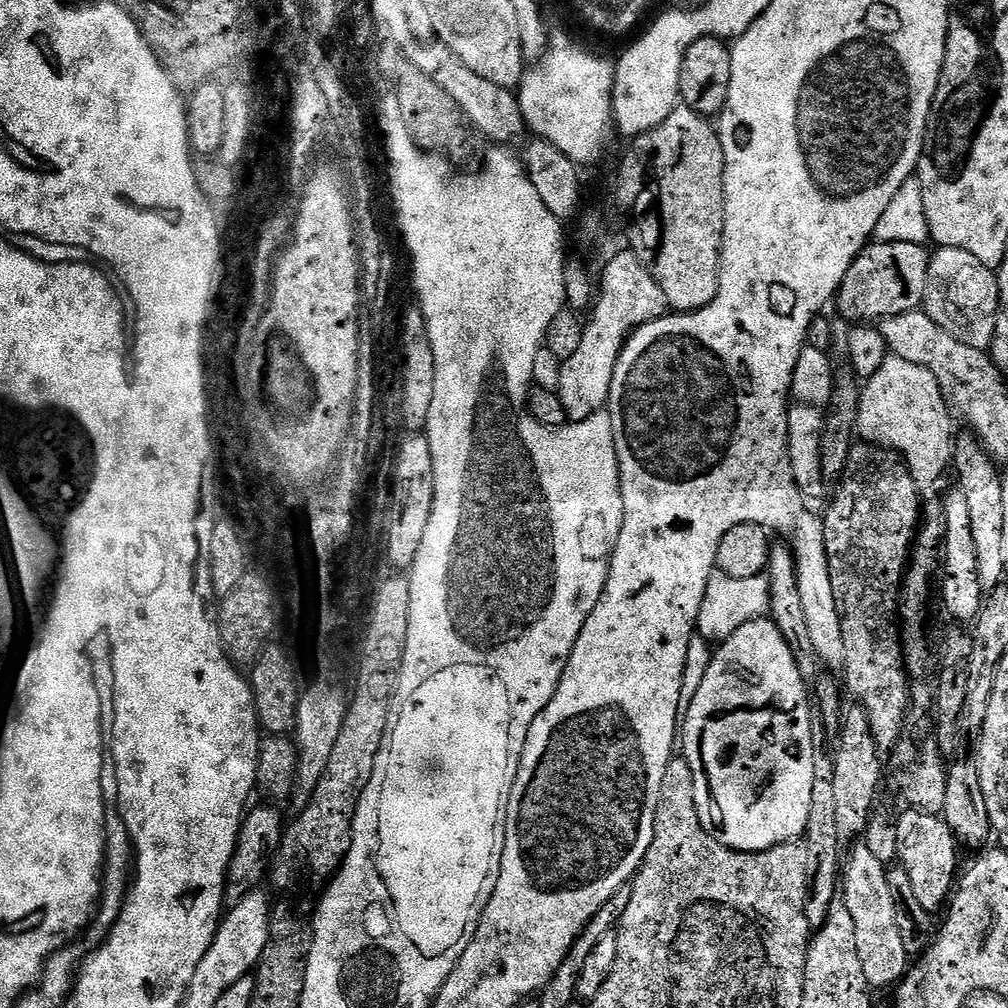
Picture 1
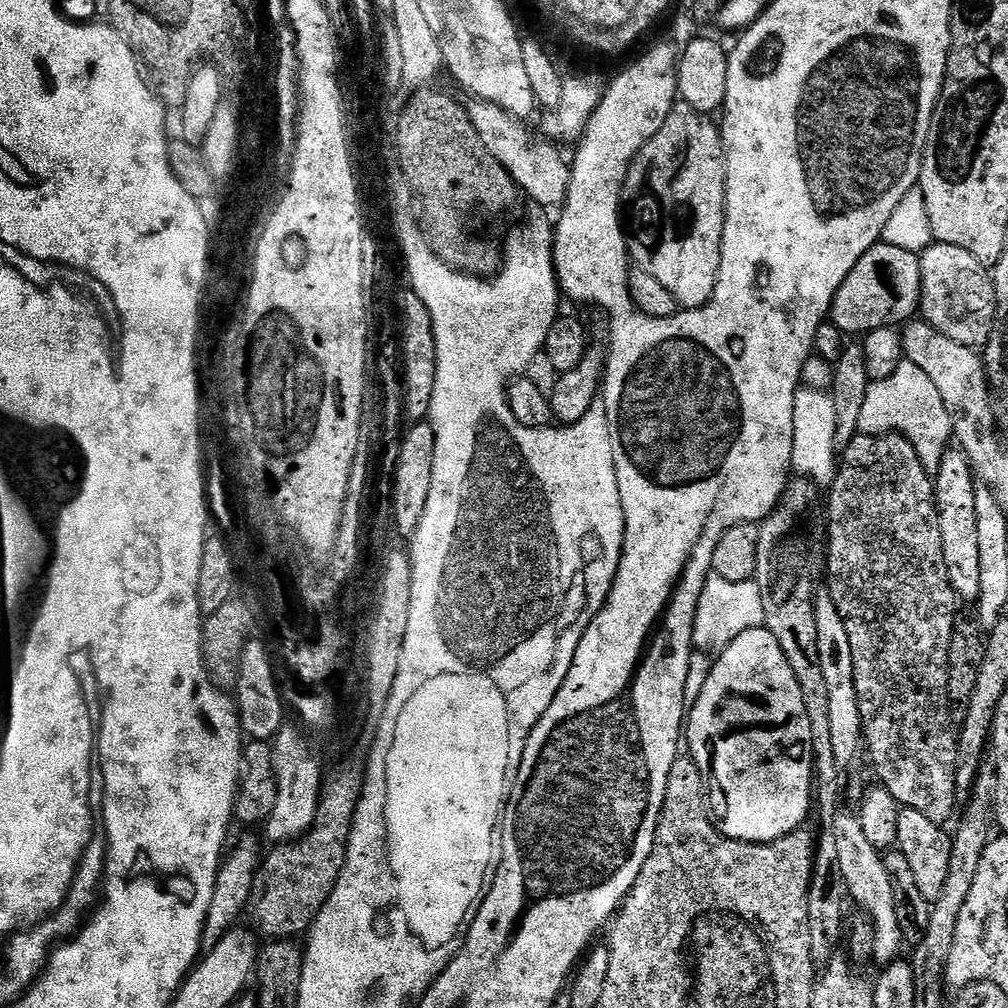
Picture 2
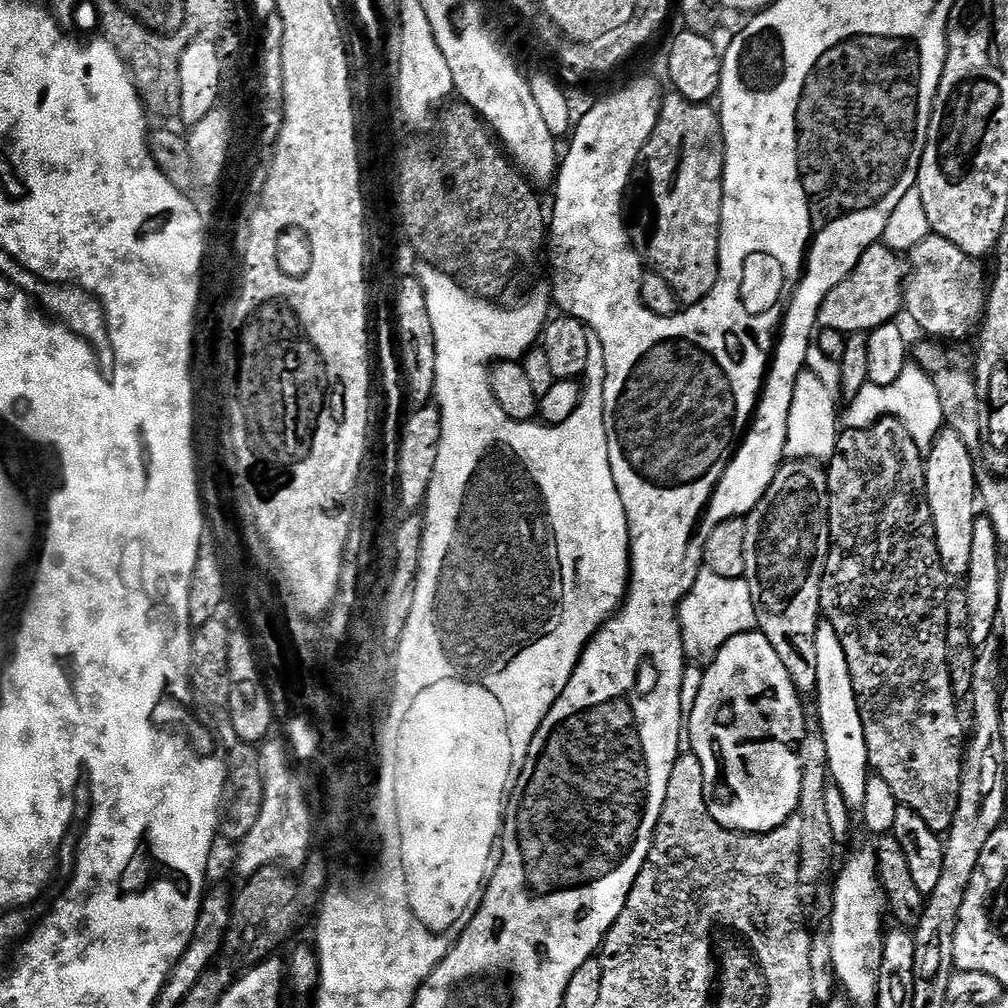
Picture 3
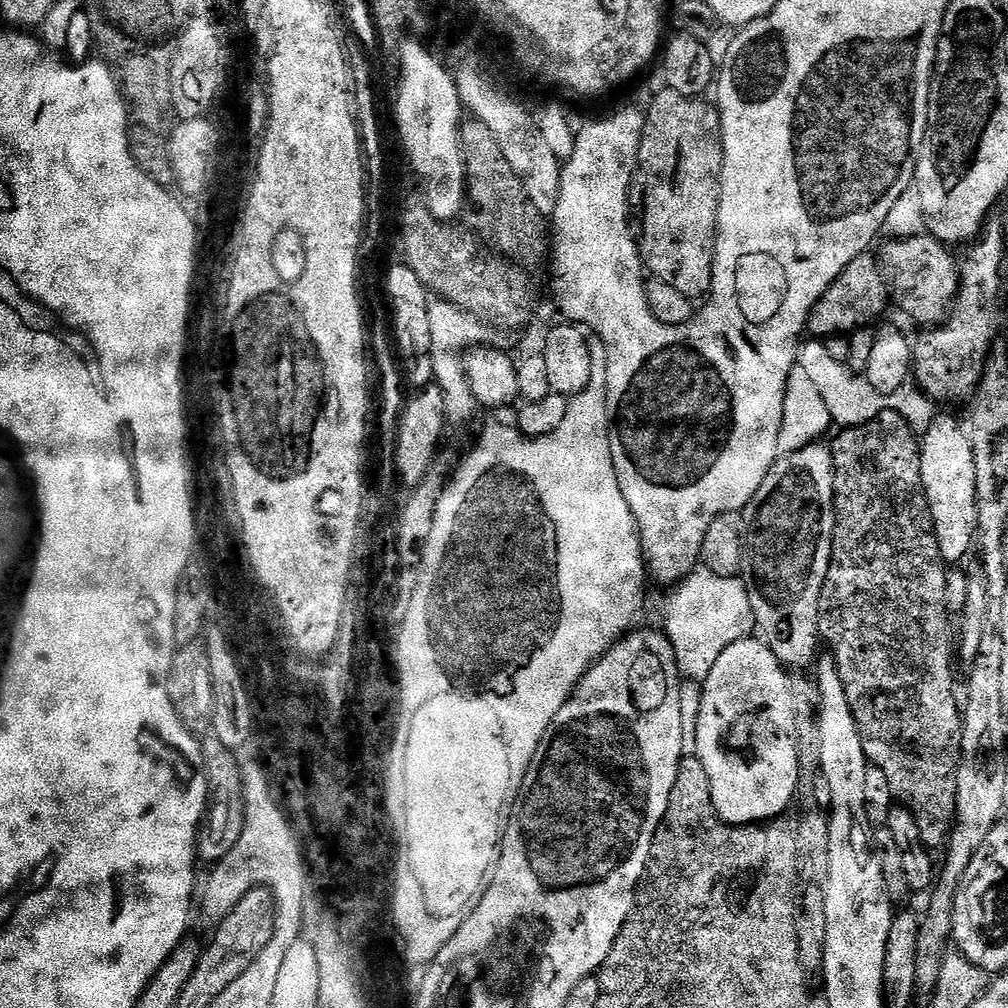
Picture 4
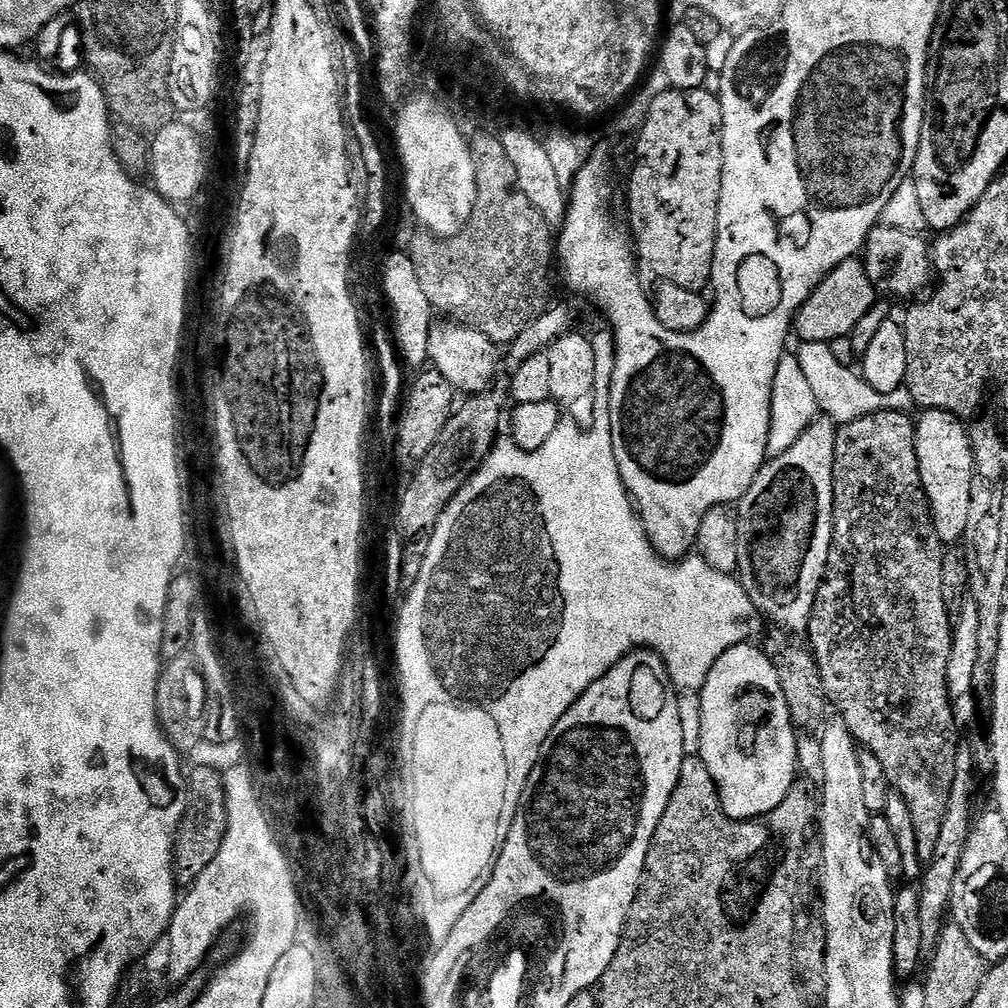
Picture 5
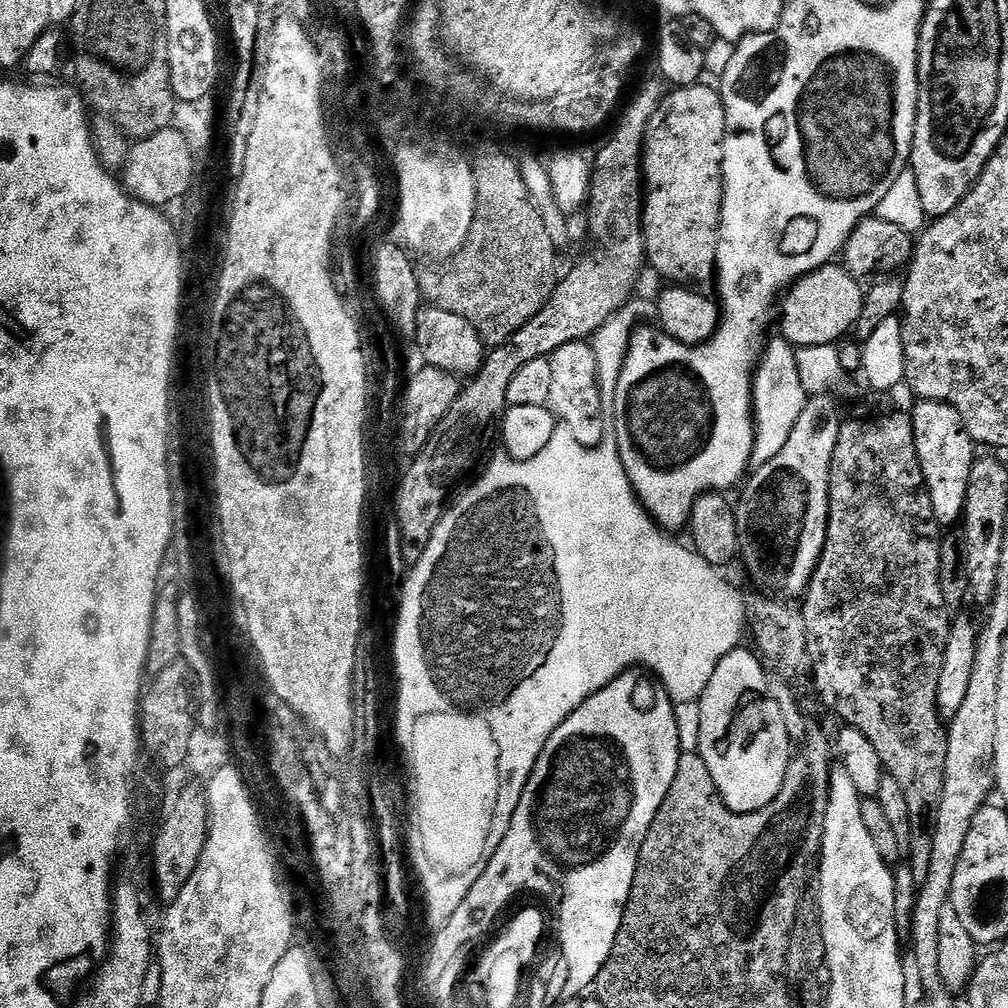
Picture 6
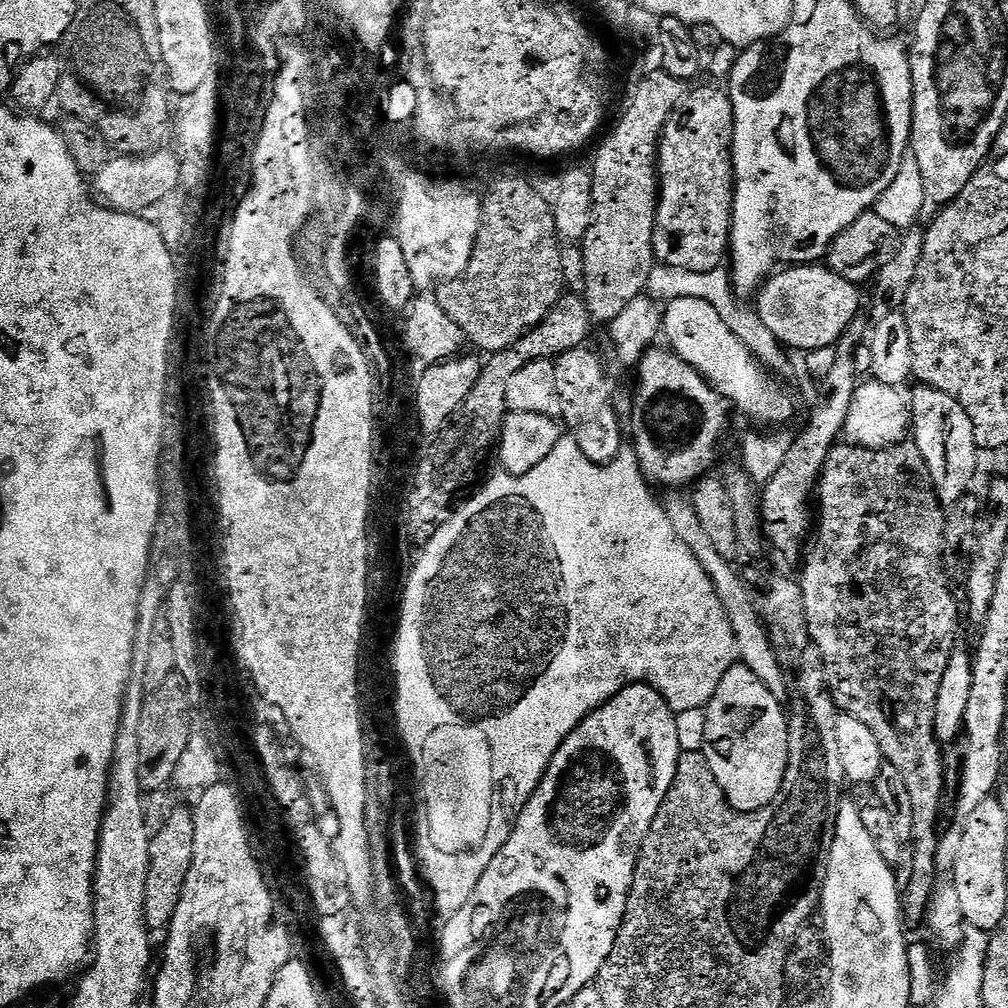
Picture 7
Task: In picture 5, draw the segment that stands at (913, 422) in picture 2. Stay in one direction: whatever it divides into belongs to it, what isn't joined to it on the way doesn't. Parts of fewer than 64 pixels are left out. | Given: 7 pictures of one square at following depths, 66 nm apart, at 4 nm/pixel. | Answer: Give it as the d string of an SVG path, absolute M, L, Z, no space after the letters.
M801 343L799 347L800 350L795 353L795 356L801 363L802 373L806 374L806 379L814 390L819 411L826 414L827 419L833 420L837 426L849 424L881 409L908 410L913 407L912 396L907 388L899 388L897 392L891 392L888 396L876 392L864 381L859 371L844 368L831 354L828 344Z

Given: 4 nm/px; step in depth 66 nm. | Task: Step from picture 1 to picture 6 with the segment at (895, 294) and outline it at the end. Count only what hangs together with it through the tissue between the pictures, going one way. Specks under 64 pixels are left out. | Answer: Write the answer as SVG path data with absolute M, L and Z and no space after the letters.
M839 263L826 264L793 284L783 297L778 308L779 335L794 349L839 345L855 329L865 295L865 285L854 279Z

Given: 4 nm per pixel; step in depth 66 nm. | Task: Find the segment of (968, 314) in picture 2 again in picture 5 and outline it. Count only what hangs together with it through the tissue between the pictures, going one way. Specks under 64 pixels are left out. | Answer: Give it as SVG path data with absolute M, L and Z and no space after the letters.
M883 226L872 229L868 243L862 249L862 259L866 274L881 293L889 292L892 296L916 298L923 293L920 291L924 287L927 289L933 283L932 253L929 241L924 239L923 235L906 230L894 230Z

